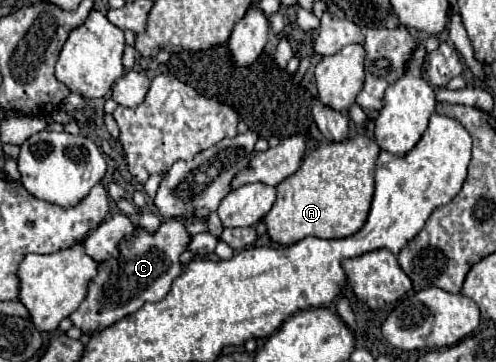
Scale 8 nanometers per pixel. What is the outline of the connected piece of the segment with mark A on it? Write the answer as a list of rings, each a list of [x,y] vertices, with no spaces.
[[[364,135],[338,143],[322,143],[310,151],[300,169],[276,187],[276,201],[264,217],[270,239],[280,245],[294,245],[304,237],[344,239],[358,233],[372,205],[374,163],[378,153],[378,143]]]

